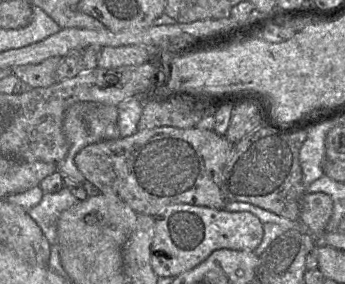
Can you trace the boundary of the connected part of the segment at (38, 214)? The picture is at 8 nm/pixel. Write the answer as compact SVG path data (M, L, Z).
M63 188L57 193L44 193L39 204L26 210L26 212L40 227L48 242L51 245L56 245L59 216L78 201L71 192Z

